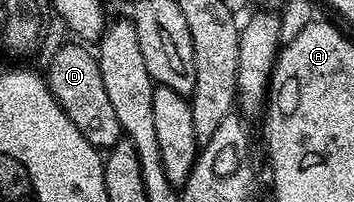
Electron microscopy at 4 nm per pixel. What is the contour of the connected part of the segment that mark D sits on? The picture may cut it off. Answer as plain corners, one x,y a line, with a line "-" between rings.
84,44
65,45
49,61
47,80
51,95
63,107
67,119
79,127
79,135
87,139
99,151
108,151
122,140
119,119
115,119
115,111
111,108
111,99
107,99
107,90
103,87
103,75
99,75
99,63
92,52
89,53

